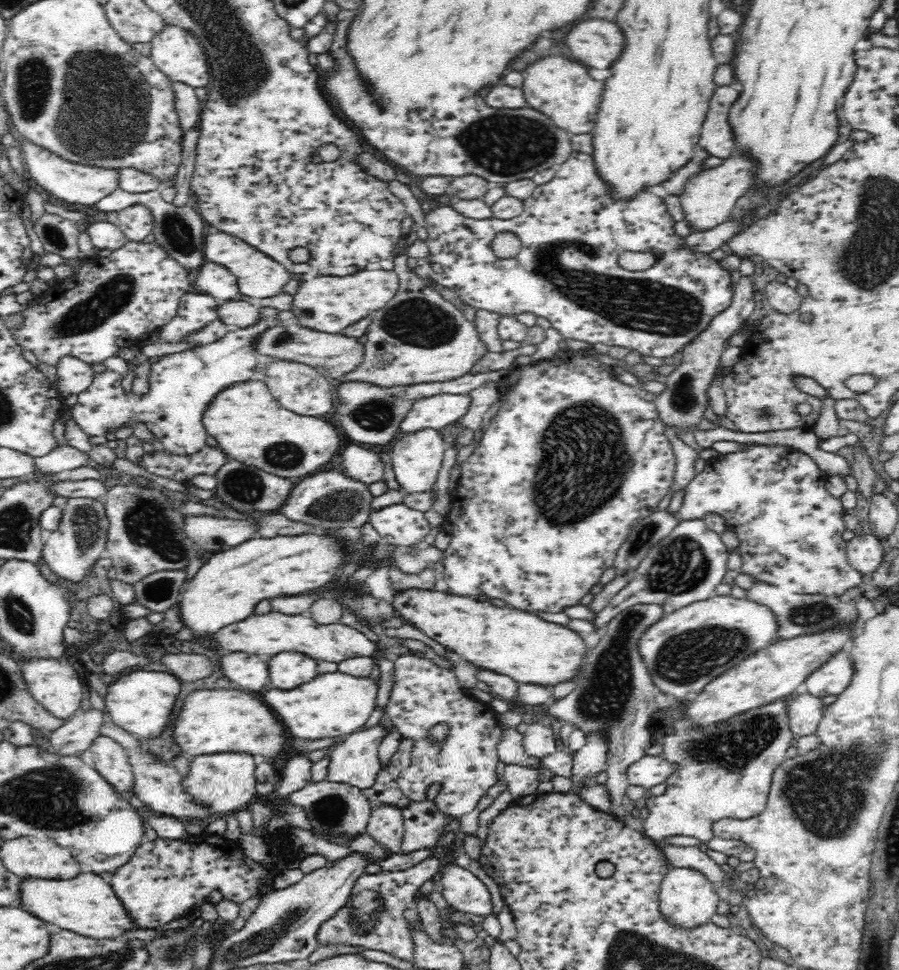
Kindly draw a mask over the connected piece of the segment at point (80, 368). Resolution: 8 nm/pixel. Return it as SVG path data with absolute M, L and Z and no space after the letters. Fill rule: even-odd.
M66 356L57 366L56 389L65 398L86 392L94 382L94 368L89 364Z

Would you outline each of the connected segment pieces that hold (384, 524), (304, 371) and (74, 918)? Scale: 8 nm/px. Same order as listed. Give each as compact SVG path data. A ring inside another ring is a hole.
M394 504L370 514L370 522L382 541L396 548L424 545L424 538L432 529L420 510L408 508L404 504Z
M273 359L273 362L267 365L265 374L261 378L267 384L272 396L284 408L292 412L301 415L320 416L334 411L336 387L328 382L324 373L309 364L286 359Z
M96 873L78 874L70 880L22 879L22 908L34 916L56 924L55 929L72 931L76 934L96 940L118 940L130 934L132 930L140 930L136 919L114 891L113 885L104 882Z

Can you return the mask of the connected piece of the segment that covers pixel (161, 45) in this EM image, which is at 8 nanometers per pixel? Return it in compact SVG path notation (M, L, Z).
M174 25L164 26L162 32L152 38L151 60L158 69L173 82L182 82L195 88L204 88L211 82L209 63L204 55L202 46L192 33Z

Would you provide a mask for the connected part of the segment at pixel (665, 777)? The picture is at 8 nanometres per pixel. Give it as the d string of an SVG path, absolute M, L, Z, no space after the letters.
M662 754L656 756L644 755L634 762L627 770L629 785L642 786L646 792L658 784L664 784L677 774L678 763L670 762Z

